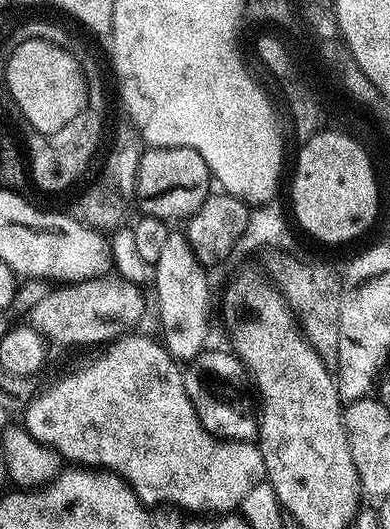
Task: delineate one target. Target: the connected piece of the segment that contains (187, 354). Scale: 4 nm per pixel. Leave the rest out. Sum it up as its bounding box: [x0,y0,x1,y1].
[153,231,211,363]

